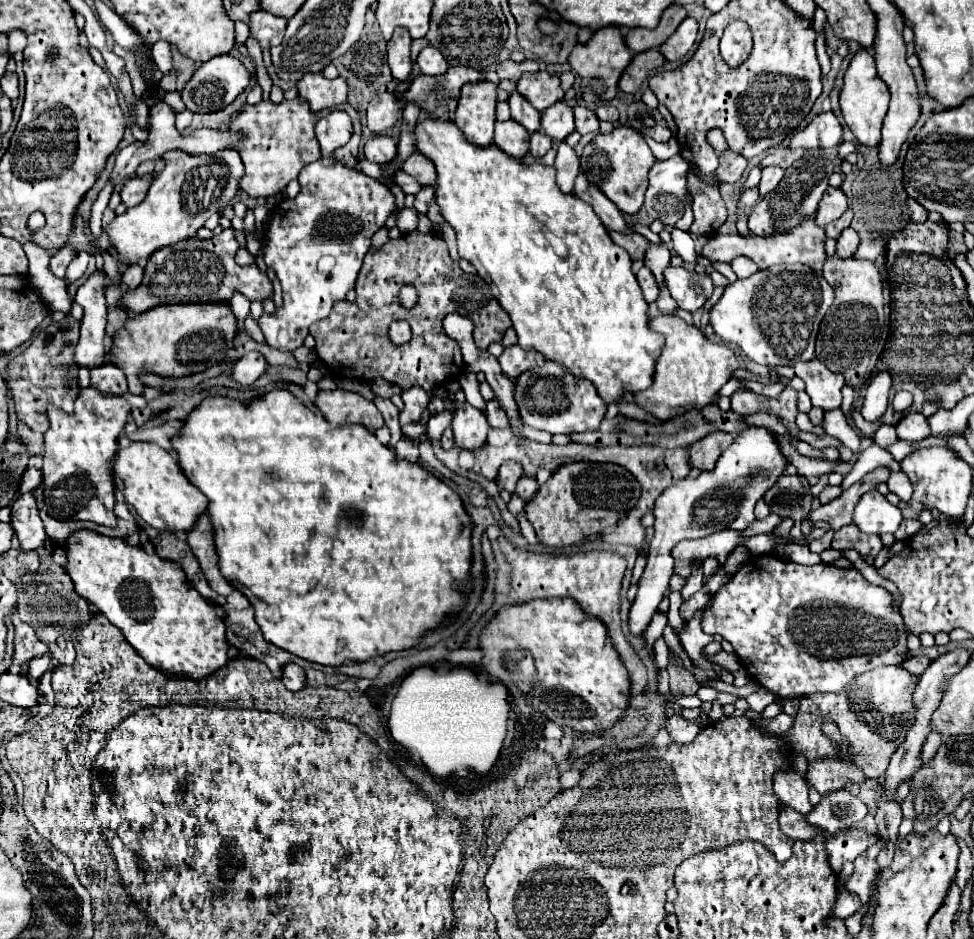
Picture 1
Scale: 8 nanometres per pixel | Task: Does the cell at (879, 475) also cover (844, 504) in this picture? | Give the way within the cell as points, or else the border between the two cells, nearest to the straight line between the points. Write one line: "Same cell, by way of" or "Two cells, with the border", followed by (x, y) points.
Same cell, by way of (857, 492)

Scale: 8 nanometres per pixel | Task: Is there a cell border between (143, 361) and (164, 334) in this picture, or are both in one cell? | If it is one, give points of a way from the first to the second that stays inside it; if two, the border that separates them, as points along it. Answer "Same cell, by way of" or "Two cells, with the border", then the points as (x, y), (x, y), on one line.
Same cell, by way of (150, 348)

